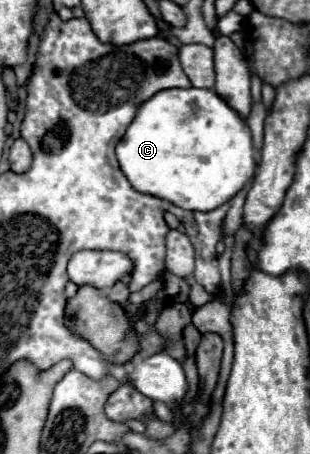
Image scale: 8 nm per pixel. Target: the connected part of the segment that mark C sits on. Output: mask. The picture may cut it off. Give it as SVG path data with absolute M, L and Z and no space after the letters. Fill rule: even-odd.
M165 89L147 99L117 143L119 165L129 183L181 209L211 211L235 197L255 175L249 125L213 89Z

